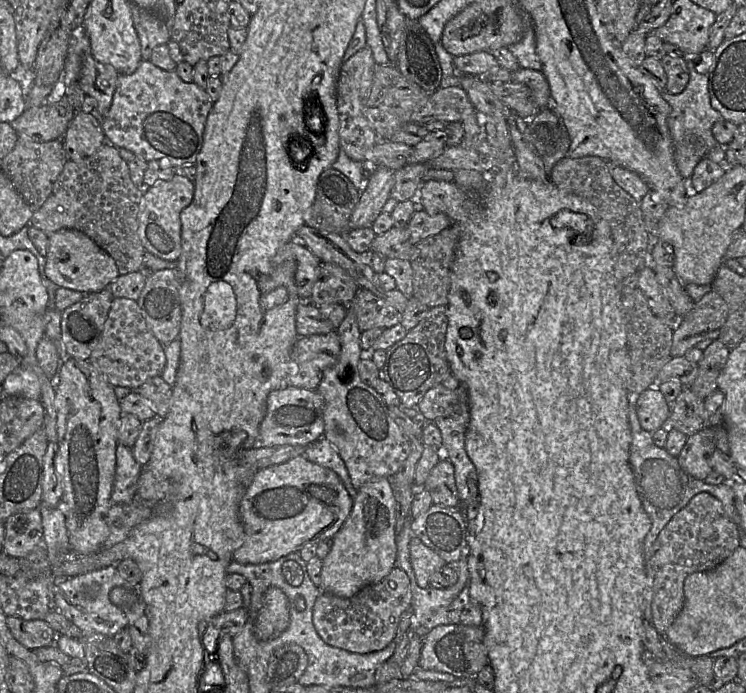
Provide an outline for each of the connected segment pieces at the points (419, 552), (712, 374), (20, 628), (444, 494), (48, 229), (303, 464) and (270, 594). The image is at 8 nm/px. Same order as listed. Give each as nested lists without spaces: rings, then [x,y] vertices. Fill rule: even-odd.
[[[413,536],[409,544],[410,560],[416,581],[422,588],[430,586],[430,577],[447,563],[418,537]]]
[[[715,339],[703,350],[702,359],[698,362],[698,374],[689,387],[698,397],[705,399],[718,389],[717,379],[724,368],[730,350],[719,340]]]
[[[7,616],[6,623],[13,637],[26,648],[35,650],[56,643],[56,632],[45,620]]]
[[[440,458],[440,461],[431,470],[423,487],[430,493],[433,505],[461,509],[454,466],[447,458]]]
[[[105,143],[93,155],[81,161],[67,161],[52,193],[33,213],[30,225],[48,237],[60,229],[79,230],[114,259],[119,275],[137,272],[146,252],[138,233],[143,189],[132,182],[128,163],[121,158],[118,148]]]
[[[303,455],[258,469],[239,504],[245,538],[242,545],[234,551],[232,560],[241,564],[273,562],[290,553],[299,552],[306,546],[331,540],[350,515],[353,503],[354,500],[334,471],[307,460]]]
[[[269,587],[254,619],[254,633],[261,641],[277,638],[290,623],[289,600],[277,587]]]

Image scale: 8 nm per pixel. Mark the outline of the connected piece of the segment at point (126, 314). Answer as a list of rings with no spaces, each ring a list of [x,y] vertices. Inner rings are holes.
[[[113,298],[101,337],[88,361],[112,386],[135,390],[147,379],[161,376],[166,364],[164,346],[147,326],[135,300]]]

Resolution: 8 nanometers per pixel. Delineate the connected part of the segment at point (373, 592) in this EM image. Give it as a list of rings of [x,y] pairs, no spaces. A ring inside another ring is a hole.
[[[394,567],[380,582],[368,585],[349,598],[321,592],[313,608],[313,623],[321,639],[330,646],[366,654],[385,649],[396,637],[402,614],[412,605],[410,579],[400,567]]]

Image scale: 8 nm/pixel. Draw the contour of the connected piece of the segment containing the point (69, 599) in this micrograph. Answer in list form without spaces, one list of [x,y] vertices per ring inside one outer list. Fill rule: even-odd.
[[[116,565],[77,575],[54,585],[54,606],[75,624],[84,636],[100,633],[114,637],[129,623],[125,611],[114,605],[109,597],[111,590],[117,586],[134,587],[120,575]]]

